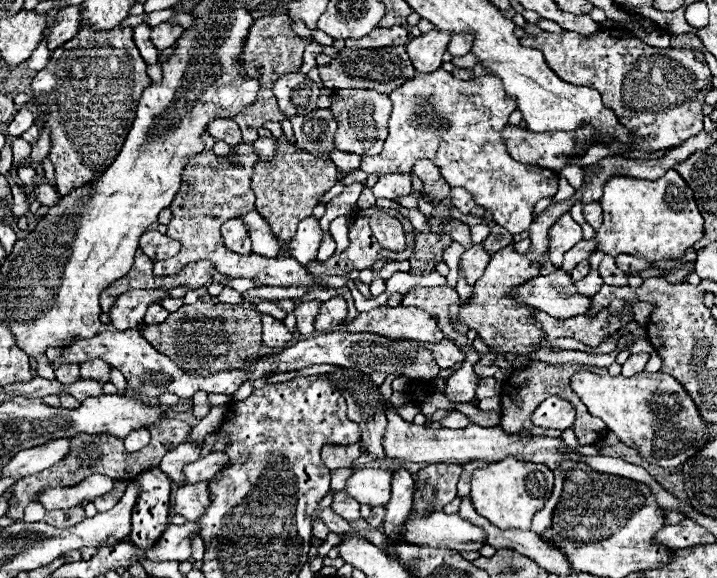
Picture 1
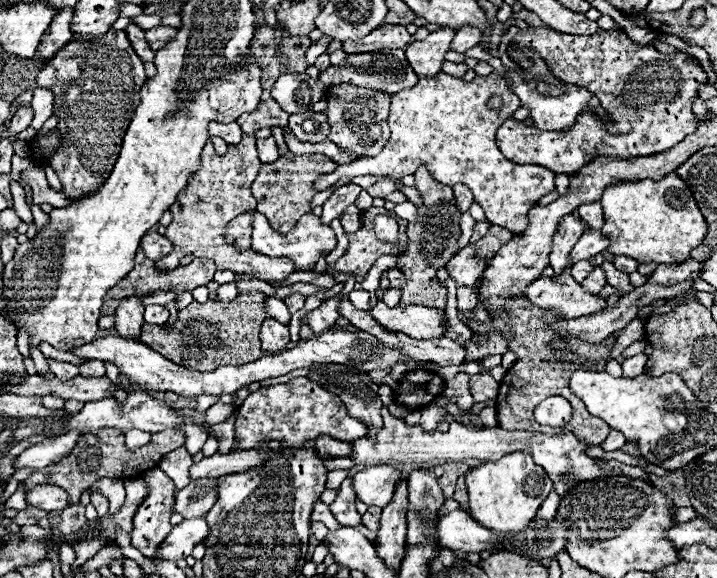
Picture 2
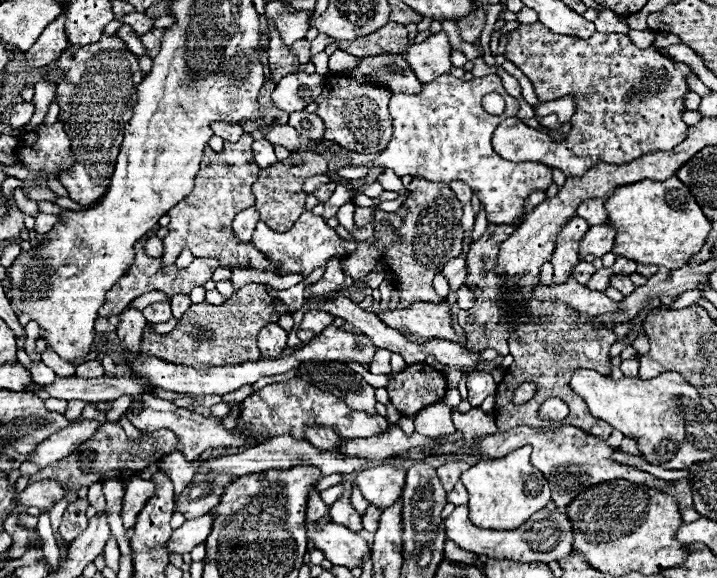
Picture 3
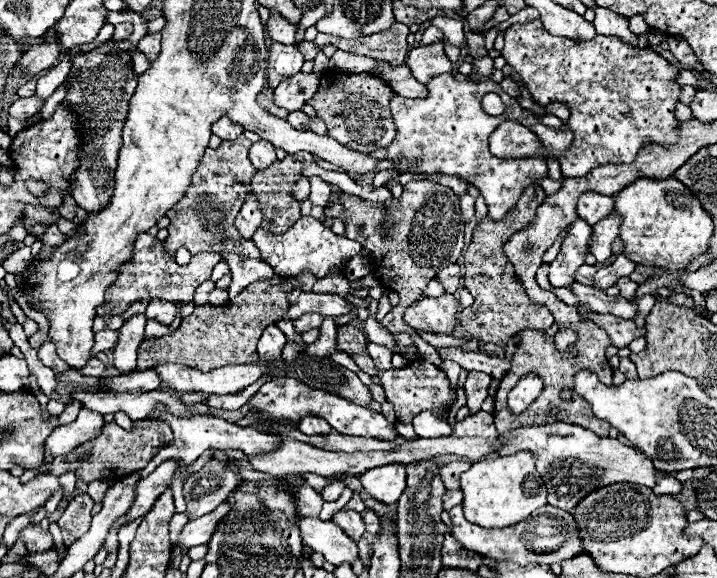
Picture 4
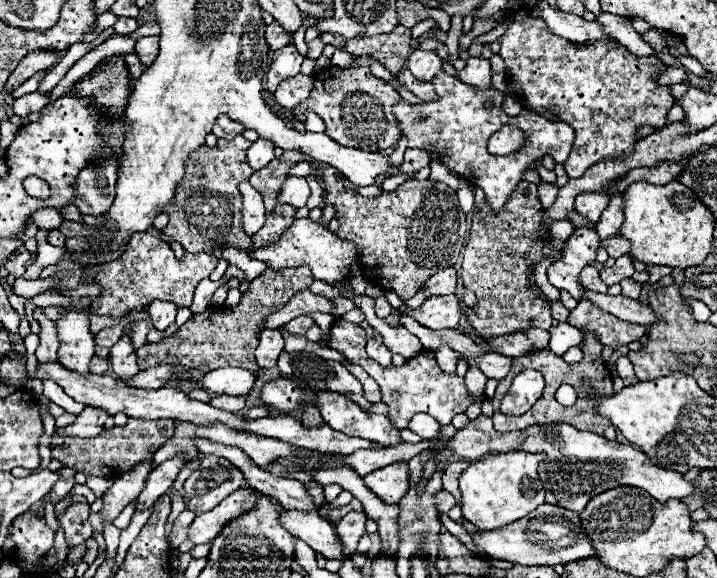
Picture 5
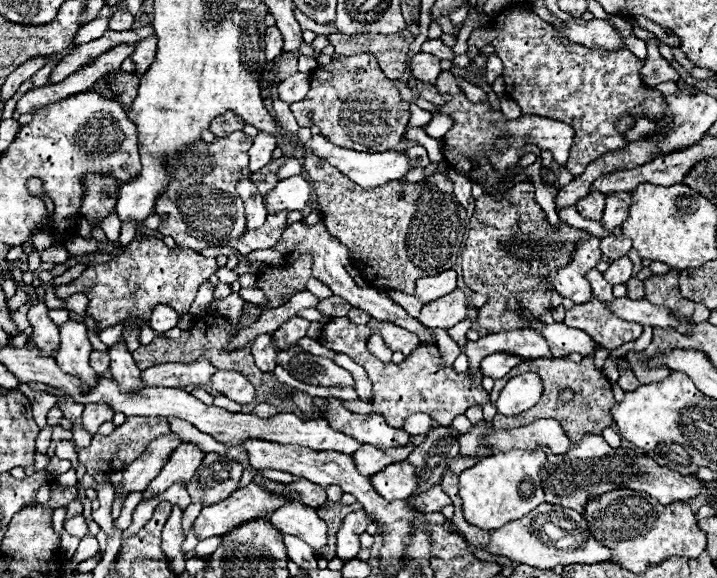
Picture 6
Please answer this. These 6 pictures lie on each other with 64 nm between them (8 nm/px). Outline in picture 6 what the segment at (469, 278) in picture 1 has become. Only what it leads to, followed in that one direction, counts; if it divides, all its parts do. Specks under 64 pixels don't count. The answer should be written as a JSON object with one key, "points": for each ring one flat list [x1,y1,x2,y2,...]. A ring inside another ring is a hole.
{"points":[[448,270,448,272,442,272,438,276,420,278,416,282,414,296,422,304,428,304,428,302,432,302,432,300,436,300,440,296,446,296,452,290,456,290,456,272,454,270]]}

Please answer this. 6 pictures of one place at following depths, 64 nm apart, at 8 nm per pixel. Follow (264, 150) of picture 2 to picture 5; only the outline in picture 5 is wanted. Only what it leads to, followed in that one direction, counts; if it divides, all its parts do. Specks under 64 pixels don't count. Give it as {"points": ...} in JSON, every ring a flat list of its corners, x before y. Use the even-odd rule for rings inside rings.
{"points":[[258,138,256,142,252,142,252,146,248,148,248,164,254,170,266,168,268,162,274,158,274,142]]}

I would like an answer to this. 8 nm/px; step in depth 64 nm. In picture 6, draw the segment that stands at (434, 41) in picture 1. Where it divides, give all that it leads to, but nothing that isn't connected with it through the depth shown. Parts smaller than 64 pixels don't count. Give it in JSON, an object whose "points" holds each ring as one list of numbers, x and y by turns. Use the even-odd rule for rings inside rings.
{"points":[[418,52,412,58,412,74,416,80,424,82,424,84,436,84,436,78,440,76,440,58,426,54,426,52]]}

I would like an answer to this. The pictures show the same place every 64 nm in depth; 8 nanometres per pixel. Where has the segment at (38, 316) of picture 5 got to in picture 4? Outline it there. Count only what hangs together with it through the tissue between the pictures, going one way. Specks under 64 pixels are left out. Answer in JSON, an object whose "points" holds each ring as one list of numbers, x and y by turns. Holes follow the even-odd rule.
{"points":[[48,336,48,340,38,348,38,360,40,360,44,366,50,366,50,368,54,368,54,370,58,370,58,372,70,370,68,364,64,364,64,362,56,356,56,346,52,344,50,336]]}

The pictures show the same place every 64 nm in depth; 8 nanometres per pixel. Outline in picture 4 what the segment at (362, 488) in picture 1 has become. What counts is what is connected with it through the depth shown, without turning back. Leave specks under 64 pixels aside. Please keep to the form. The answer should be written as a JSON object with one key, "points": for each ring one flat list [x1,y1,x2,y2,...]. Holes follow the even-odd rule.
{"points":[[388,464,388,466,378,466,364,476,360,476,364,490,378,502,382,504,396,504,400,494,406,488,406,466,404,464]]}

